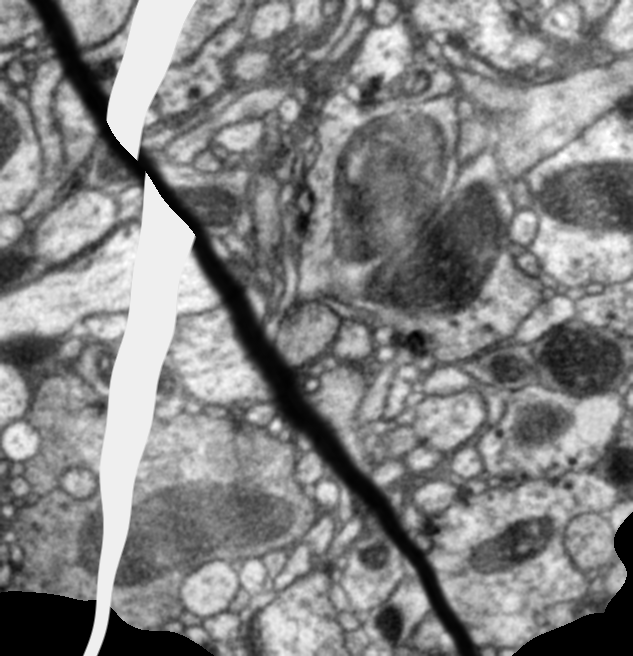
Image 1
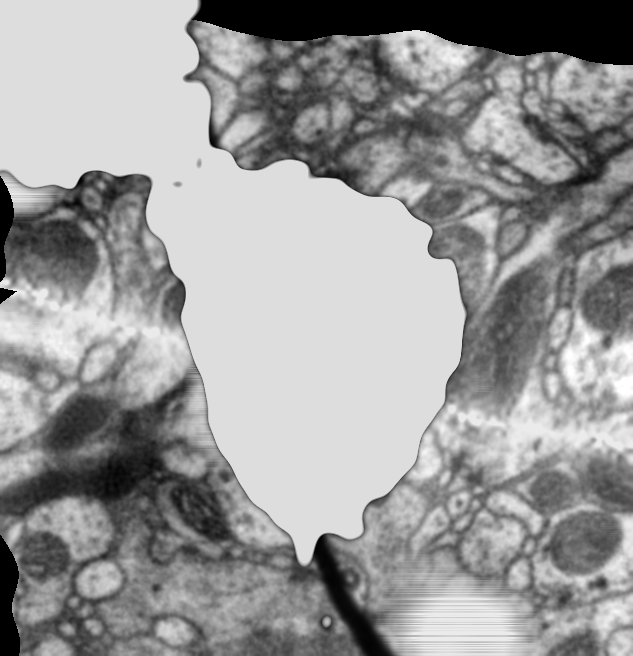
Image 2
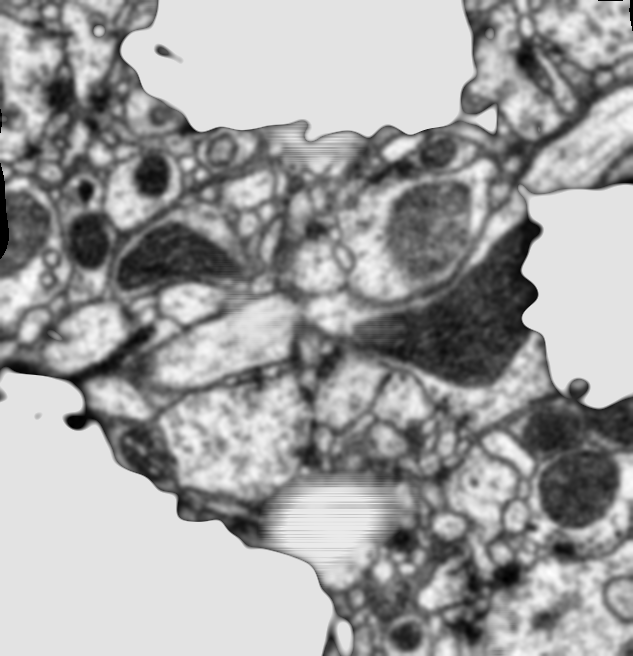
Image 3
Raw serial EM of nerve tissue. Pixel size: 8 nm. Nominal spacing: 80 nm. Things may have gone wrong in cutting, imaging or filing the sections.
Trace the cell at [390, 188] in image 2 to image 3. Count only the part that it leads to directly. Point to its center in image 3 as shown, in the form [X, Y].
[393, 152]

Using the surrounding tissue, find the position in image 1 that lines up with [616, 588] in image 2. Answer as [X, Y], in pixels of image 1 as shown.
[575, 476]

